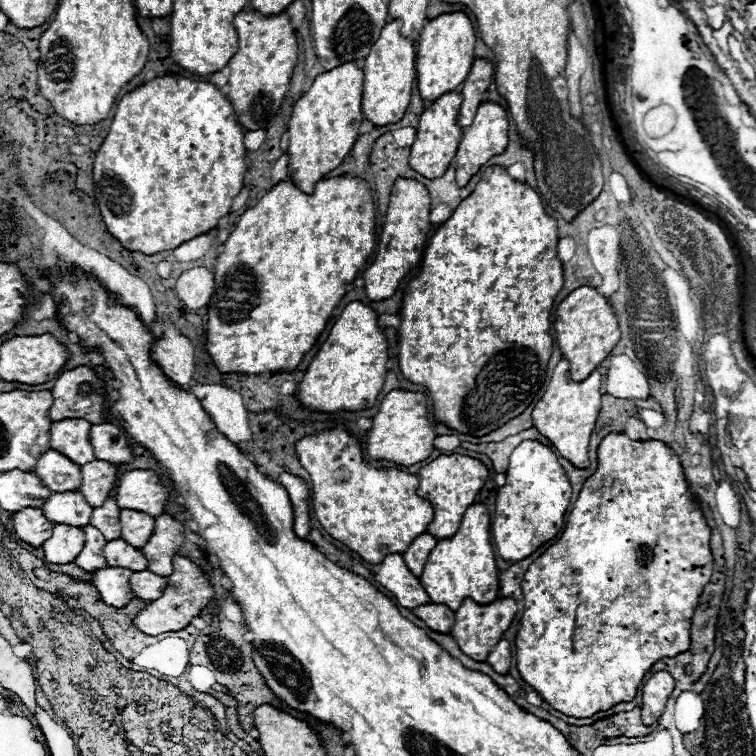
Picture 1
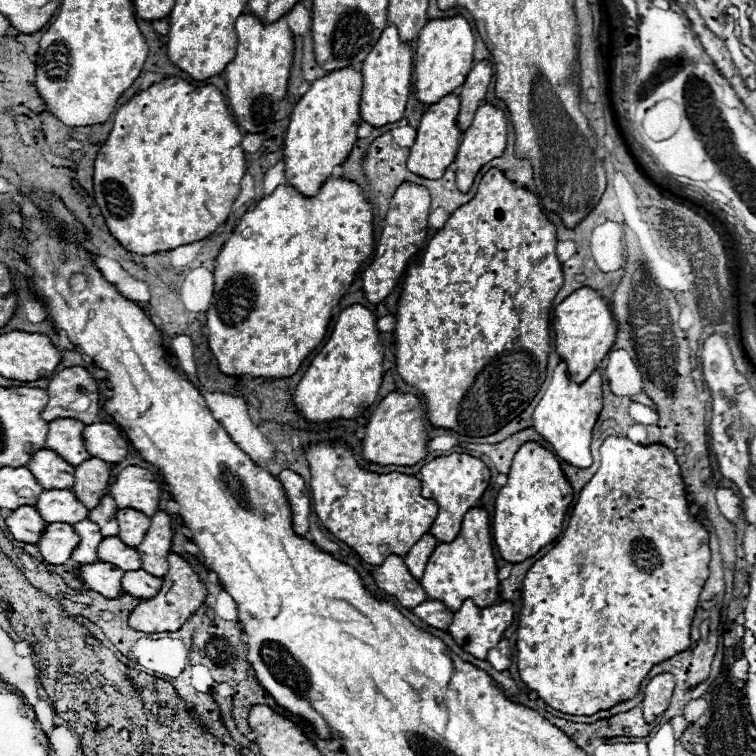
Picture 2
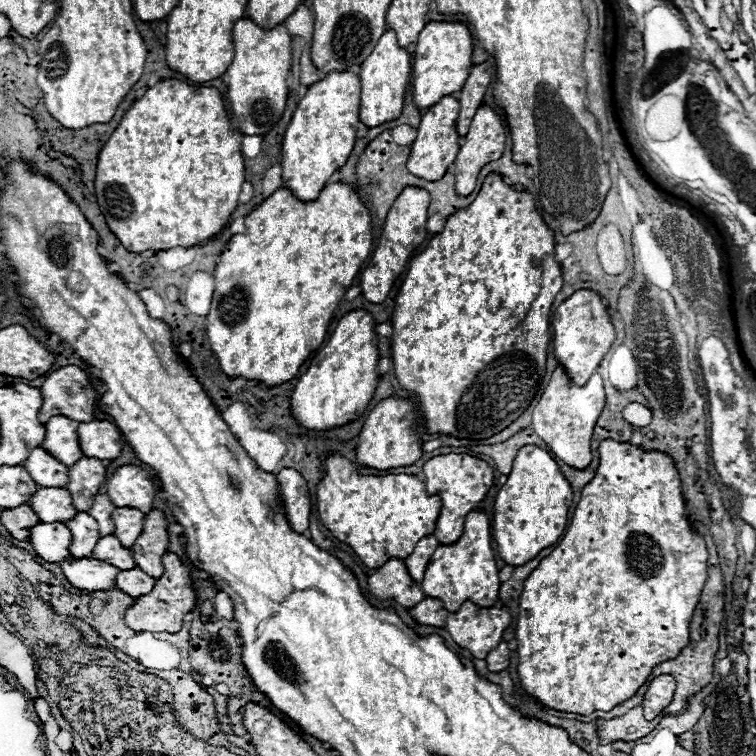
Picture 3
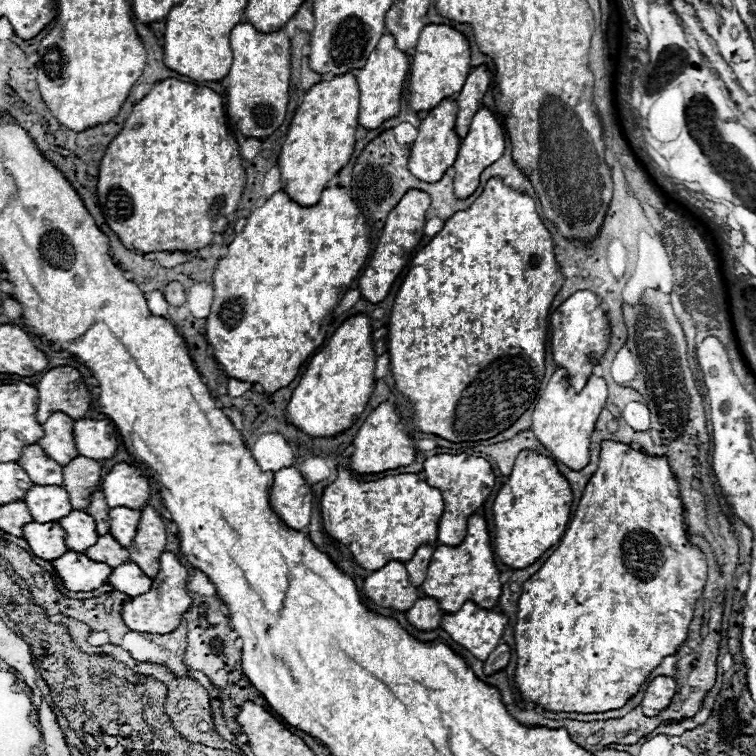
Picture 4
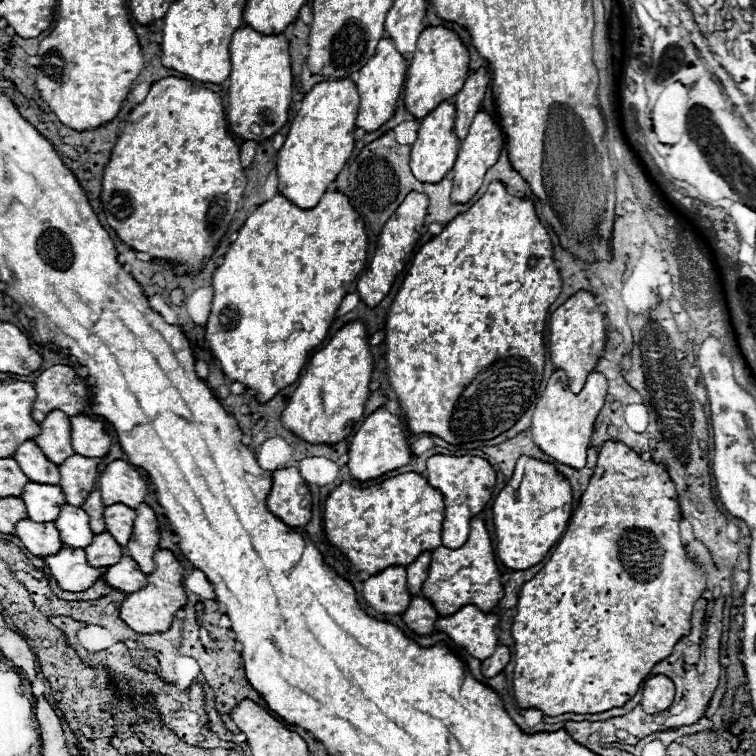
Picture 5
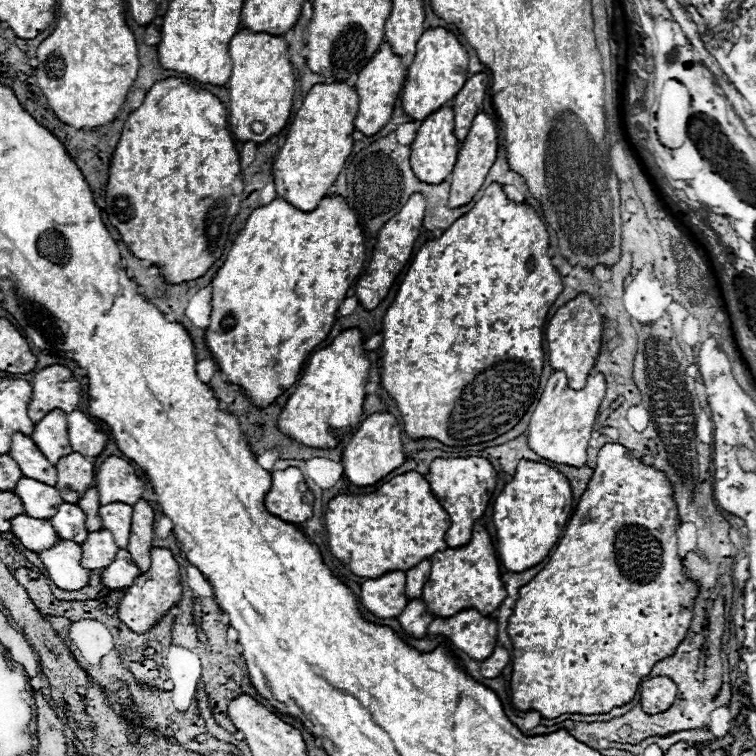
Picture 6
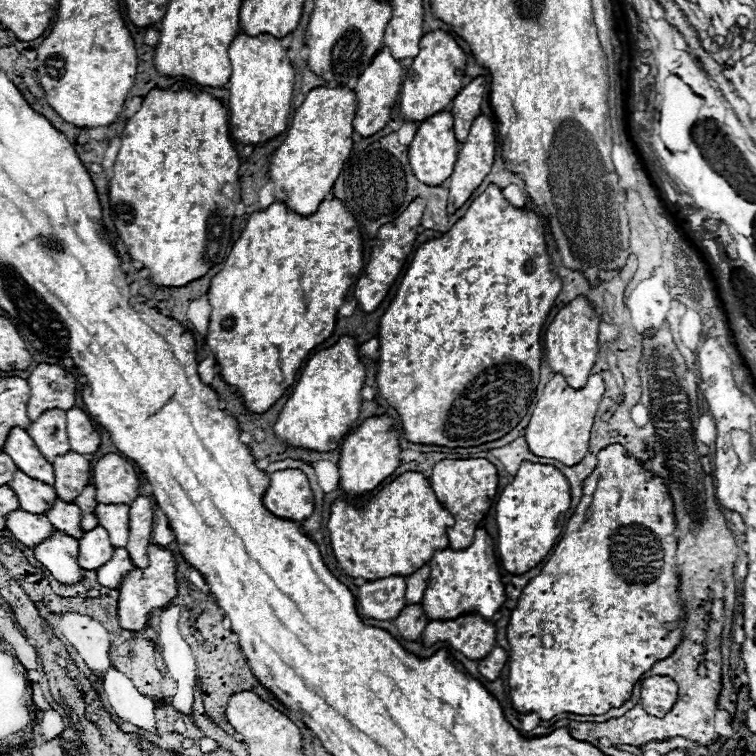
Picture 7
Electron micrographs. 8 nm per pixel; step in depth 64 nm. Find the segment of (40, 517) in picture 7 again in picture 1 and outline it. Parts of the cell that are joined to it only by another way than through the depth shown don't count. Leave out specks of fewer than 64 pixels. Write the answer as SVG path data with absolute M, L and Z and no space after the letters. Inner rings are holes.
M56 524L52 536L42 544L46 562L52 564L68 564L72 562L80 550L84 548L84 532L74 526Z

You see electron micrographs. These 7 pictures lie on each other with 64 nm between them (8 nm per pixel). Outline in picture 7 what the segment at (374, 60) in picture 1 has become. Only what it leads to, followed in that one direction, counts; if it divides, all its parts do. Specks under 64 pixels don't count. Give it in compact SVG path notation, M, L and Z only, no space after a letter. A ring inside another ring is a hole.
M384 46L372 60L372 64L360 74L358 84L354 88L356 92L356 100L358 100L358 108L356 108L356 116L354 116L354 132L362 134L364 138L376 134L378 130L382 130L386 126L386 122L390 120L390 112L392 106L396 102L398 90L402 86L402 76L404 76L404 68L400 66L400 62L396 58L392 58L390 50Z

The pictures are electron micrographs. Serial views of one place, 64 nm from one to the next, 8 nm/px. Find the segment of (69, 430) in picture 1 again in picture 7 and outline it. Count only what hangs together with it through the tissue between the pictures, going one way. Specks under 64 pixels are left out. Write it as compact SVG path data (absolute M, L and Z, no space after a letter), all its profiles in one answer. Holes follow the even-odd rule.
M52 408L42 412L30 426L28 434L34 444L40 448L40 454L54 462L58 454L68 452L68 436L66 436L66 412L60 408Z

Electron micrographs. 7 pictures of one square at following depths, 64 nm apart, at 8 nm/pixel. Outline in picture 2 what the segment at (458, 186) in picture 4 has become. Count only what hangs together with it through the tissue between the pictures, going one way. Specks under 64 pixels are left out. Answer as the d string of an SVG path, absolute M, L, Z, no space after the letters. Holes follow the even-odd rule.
M484 104L476 110L476 116L472 120L472 126L462 134L462 142L460 142L460 148L458 148L458 154L456 154L456 186L460 188L460 192L468 192L478 170L494 160L494 158L500 158L504 148L506 148L506 136L508 136L508 128L506 128L506 118L504 118L504 112L490 106L490 104Z

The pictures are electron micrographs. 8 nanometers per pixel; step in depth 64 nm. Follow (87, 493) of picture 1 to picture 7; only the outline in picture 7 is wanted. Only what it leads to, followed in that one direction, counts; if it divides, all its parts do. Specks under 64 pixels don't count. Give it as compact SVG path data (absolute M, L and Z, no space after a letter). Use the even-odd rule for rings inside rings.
M70 450L66 454L56 456L52 466L56 476L54 482L56 496L60 500L74 502L74 498L84 490L84 486L90 484L90 474L92 474L90 462L82 454Z

